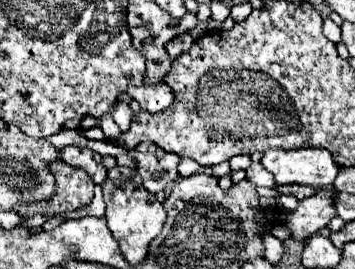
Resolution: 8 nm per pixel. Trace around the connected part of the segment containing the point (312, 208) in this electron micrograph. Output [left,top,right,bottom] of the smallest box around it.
[286,190,336,240]

